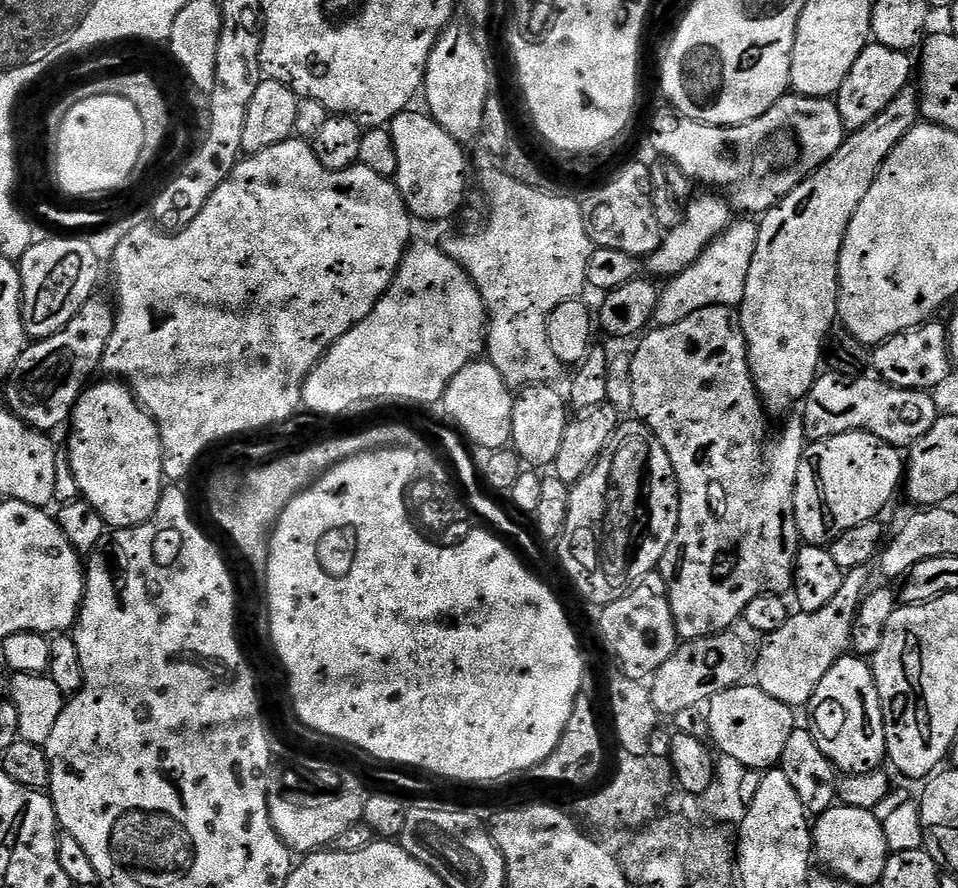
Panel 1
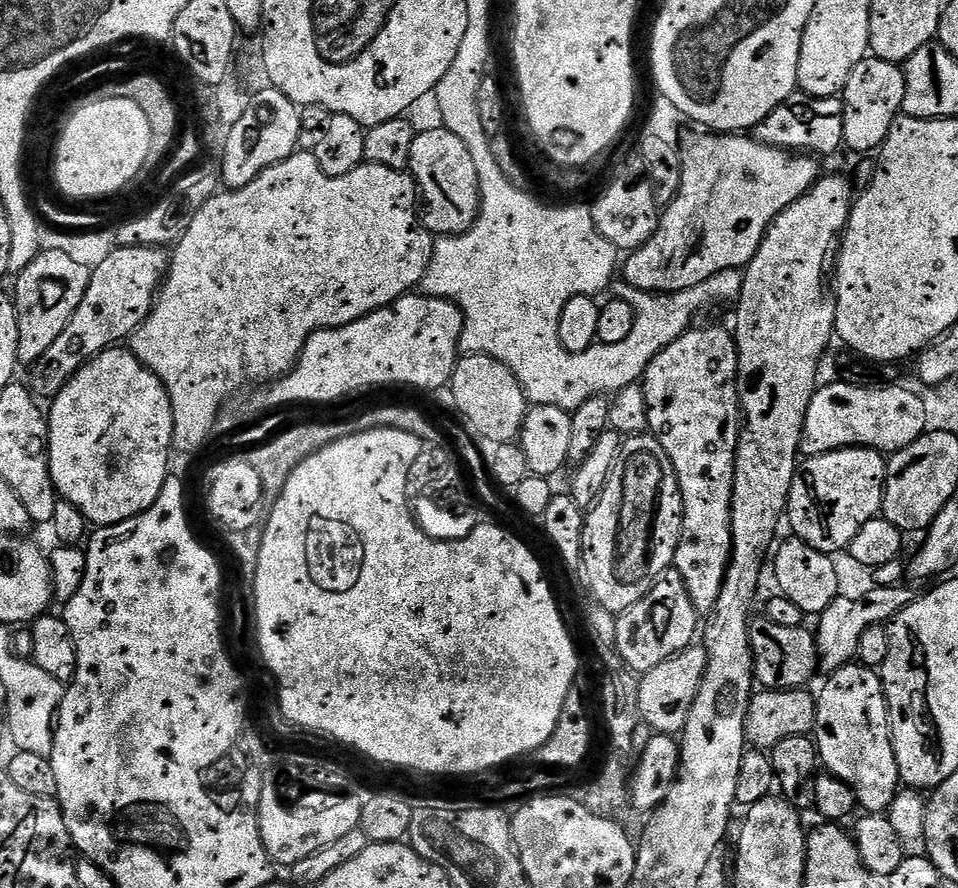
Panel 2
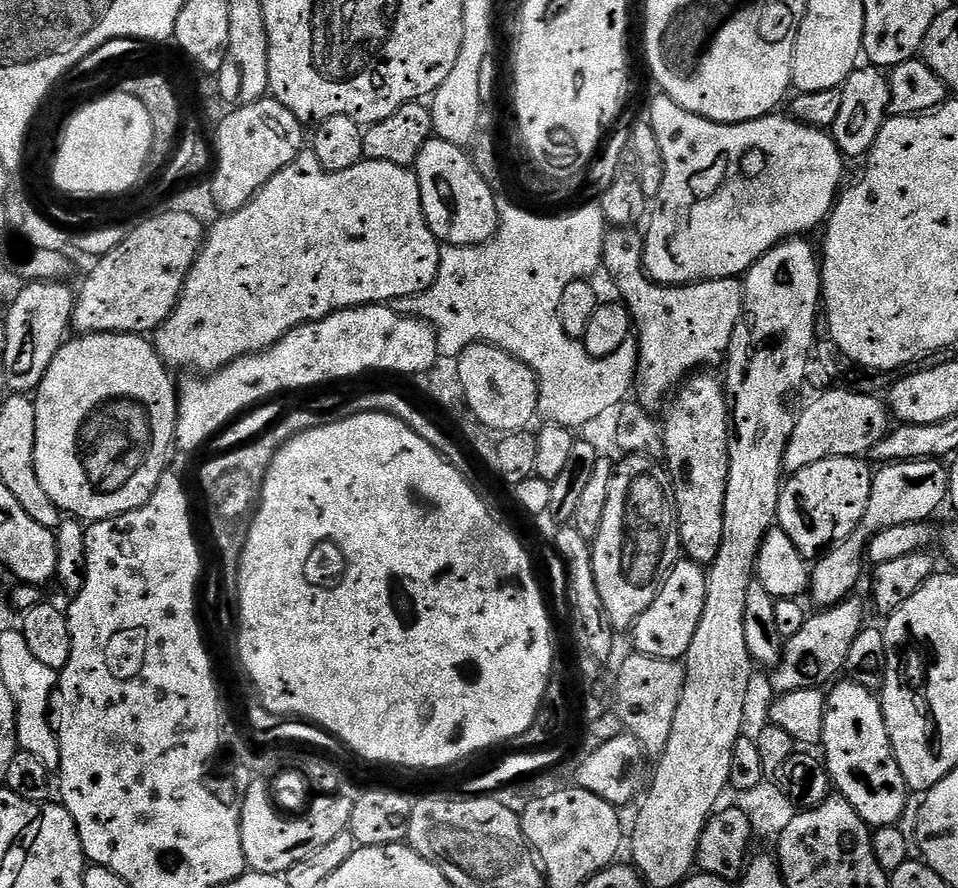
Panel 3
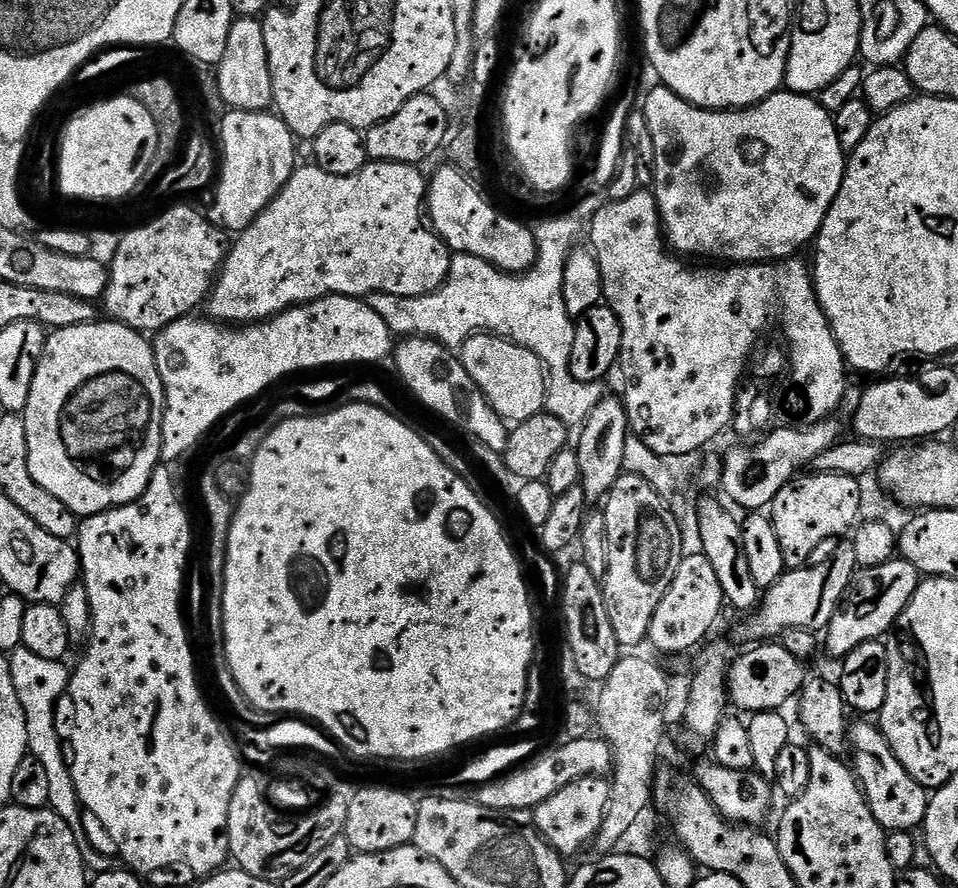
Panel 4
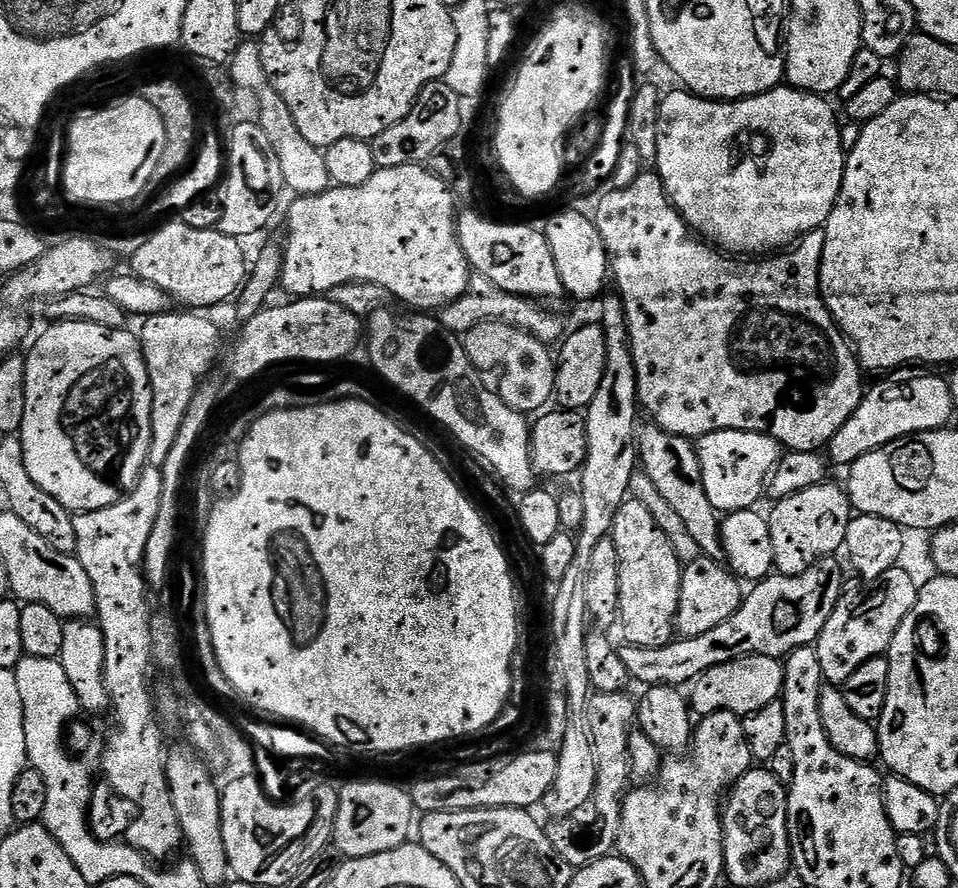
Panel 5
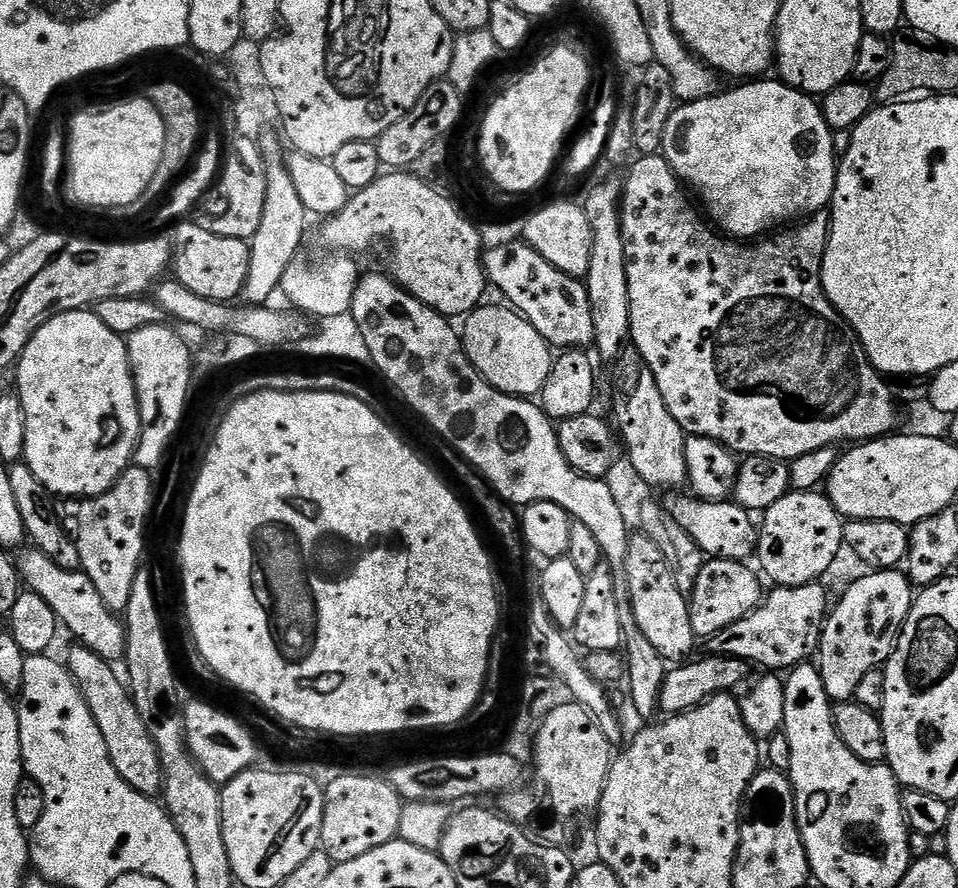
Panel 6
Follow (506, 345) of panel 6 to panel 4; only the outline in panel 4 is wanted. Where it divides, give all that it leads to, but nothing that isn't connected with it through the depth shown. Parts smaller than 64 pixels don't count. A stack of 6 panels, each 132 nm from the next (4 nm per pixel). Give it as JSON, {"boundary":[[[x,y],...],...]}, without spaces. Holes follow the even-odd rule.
{"boundary":[[[477,334],[471,336],[458,350],[466,374],[474,378],[478,390],[490,402],[490,406],[505,422],[519,422],[534,418],[544,411],[548,377],[544,364],[529,348],[503,340],[501,336]]]}

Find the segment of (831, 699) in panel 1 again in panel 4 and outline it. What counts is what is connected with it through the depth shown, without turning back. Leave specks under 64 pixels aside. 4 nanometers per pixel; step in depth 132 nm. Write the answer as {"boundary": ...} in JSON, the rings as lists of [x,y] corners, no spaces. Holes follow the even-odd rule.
{"boundary":[[[853,723],[848,730],[850,745],[850,767],[860,781],[866,802],[874,818],[889,832],[915,833],[923,825],[928,813],[929,789],[921,786],[911,774],[898,762],[894,750],[886,742],[883,732],[875,723]]]}

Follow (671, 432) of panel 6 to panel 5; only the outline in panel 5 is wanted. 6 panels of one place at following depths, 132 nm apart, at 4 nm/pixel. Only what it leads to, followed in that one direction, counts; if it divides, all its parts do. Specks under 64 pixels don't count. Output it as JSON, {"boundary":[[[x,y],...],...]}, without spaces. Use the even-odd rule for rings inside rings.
{"boundary":[[[649,423],[638,432],[638,464],[654,486],[666,498],[668,505],[682,518],[686,530],[698,542],[701,553],[712,560],[725,559],[724,547],[720,541],[721,517],[710,506],[706,498],[706,486],[702,486],[702,470],[698,466],[695,443],[687,436],[664,432],[656,424]]]}

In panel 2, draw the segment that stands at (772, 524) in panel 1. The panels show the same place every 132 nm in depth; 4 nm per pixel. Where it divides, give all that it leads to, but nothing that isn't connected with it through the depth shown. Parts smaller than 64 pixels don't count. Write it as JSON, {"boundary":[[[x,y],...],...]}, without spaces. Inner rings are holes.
{"boundary":[[[693,326],[652,359],[642,381],[648,411],[647,431],[662,446],[662,450],[666,450],[682,494],[684,513],[674,567],[678,574],[682,574],[682,582],[686,584],[686,590],[700,614],[712,611],[732,553],[732,486],[736,447],[742,427],[740,395],[736,389],[737,370],[736,338],[729,329],[727,332],[724,328]]]}

